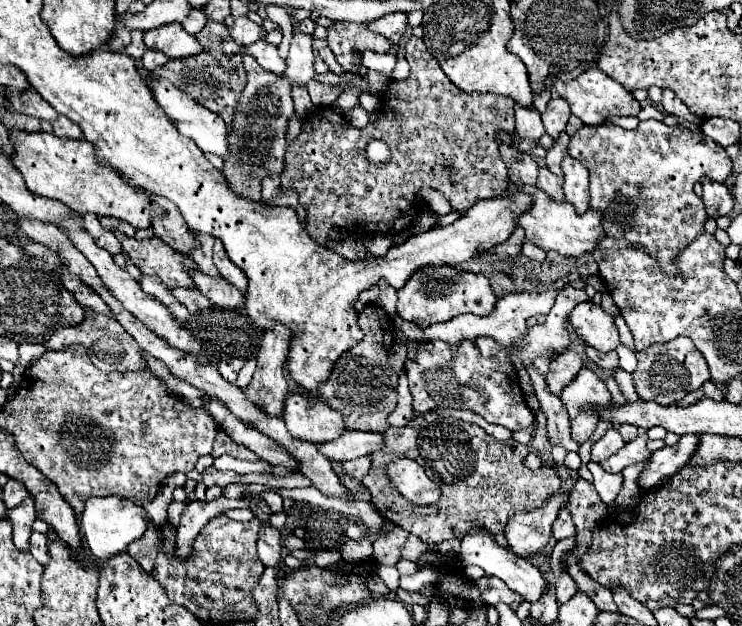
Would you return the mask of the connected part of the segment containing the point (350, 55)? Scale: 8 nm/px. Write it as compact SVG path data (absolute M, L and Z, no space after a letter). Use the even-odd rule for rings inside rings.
M336 23L328 29L328 47L344 71L360 71L360 57L366 49L386 53L390 43L382 35L368 31L364 23Z

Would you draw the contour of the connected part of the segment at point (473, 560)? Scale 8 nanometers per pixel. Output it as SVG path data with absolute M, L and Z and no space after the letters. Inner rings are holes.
M476 527L472 529L464 539L462 539L462 545L460 545L460 553L458 553L460 561L464 565L478 565L486 571L486 575L494 575L498 579L502 579L512 591L520 593L526 601L534 603L540 599L540 595L546 593L546 581L542 577L542 573L528 561L528 559L520 559L516 555L512 555L508 549L500 547L494 537L482 529L482 527Z

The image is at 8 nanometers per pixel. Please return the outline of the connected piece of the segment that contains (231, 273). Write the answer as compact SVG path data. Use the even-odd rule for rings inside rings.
M218 241L216 247L214 247L214 265L216 265L218 273L220 273L228 283L232 283L234 287L238 287L242 293L246 291L246 285L248 285L246 275L228 259L228 255L226 255L226 251L224 251L224 247L222 247L220 241Z

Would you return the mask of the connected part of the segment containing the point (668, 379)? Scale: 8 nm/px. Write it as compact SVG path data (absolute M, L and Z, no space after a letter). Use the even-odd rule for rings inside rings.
M678 337L668 343L652 345L644 351L638 351L636 357L638 357L638 367L632 373L632 377L634 377L636 391L638 391L640 399L644 399L644 401L672 405L672 403L680 401L686 393L702 387L702 383L710 379L706 359L702 357L702 353L694 347L692 339L688 339L688 337Z

